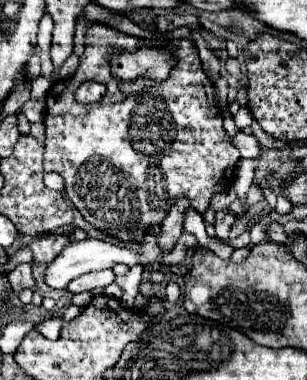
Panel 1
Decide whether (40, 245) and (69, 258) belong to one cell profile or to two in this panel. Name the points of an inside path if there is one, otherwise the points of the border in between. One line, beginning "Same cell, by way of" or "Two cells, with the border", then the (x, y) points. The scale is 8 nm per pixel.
Two cells, with the border (45, 266), (50, 265), (68, 245), (71, 245), (71, 242)

